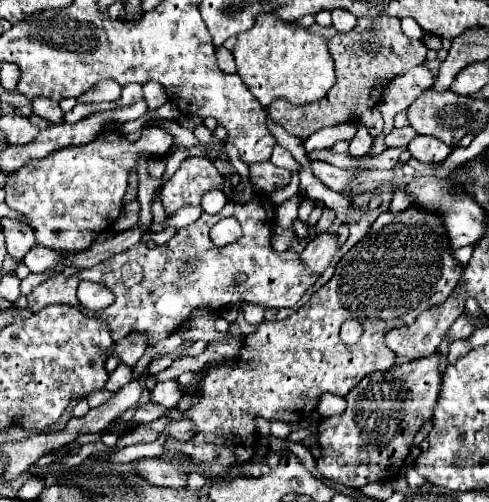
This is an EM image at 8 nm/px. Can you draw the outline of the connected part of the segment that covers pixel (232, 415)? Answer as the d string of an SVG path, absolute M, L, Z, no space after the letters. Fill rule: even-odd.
M409 207L401 213L393 213L393 211L381 213L377 221L371 225L369 233L341 257L335 275L323 287L319 287L303 307L299 307L293 315L289 315L283 321L259 323L257 331L245 337L241 345L241 353L233 363L209 365L203 371L197 383L197 393L201 393L201 397L185 413L181 413L179 405L175 405L167 417L161 417L151 423L141 423L123 431L117 439L117 445L109 453L117 453L121 447L127 445L151 443L161 435L161 431L169 421L185 415L193 419L195 425L199 427L197 435L191 437L191 441L187 443L177 443L173 439L167 439L165 449L169 451L183 445L183 455L205 465L203 471L205 477L225 477L231 471L231 467L253 459L255 455L253 447L259 441L259 429L255 421L259 417L269 423L273 421L301 423L301 419L307 419L315 411L319 397L323 393L347 395L361 379L369 377L371 373L389 371L395 365L397 355L389 351L389 347L385 345L387 331L413 323L425 309L443 303L457 287L461 279L461 271L457 269L461 269L461 265L451 257L451 253L453 249L451 243L447 243L447 231L443 231L443 223L439 223L437 215L423 211L423 207ZM413 211L429 217L413 217ZM347 319L357 319L363 325L363 335L355 345L345 345L339 339L339 329Z

